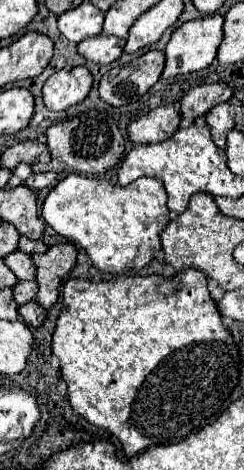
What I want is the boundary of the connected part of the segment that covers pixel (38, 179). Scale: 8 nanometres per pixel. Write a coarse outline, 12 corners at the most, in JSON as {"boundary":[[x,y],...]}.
{"boundary":[[33,172],[23,184],[39,190],[51,186],[57,180],[55,172],[35,174]]}

